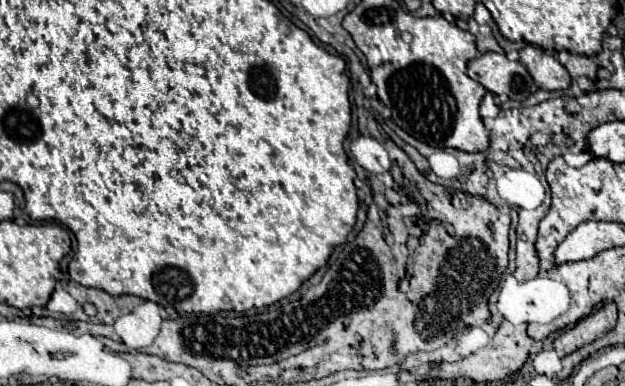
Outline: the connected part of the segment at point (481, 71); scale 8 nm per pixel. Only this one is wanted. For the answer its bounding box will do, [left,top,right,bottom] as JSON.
[467,53,533,101]

